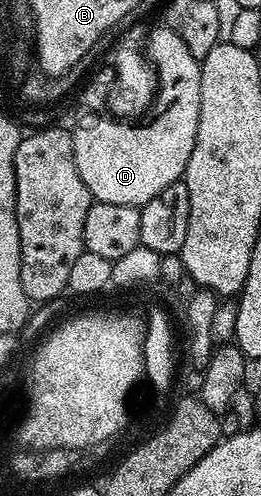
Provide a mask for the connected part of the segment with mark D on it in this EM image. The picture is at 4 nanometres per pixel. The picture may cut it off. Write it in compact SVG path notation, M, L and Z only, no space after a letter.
M154 29L148 34L148 40L158 53L158 65L162 65L162 97L149 123L142 125L142 129L130 129L130 125L82 117L84 125L72 125L76 167L94 201L141 207L148 199L160 195L164 187L183 180L188 155L192 155L196 127L200 123L202 66L199 58L188 51L184 39L171 29Z

